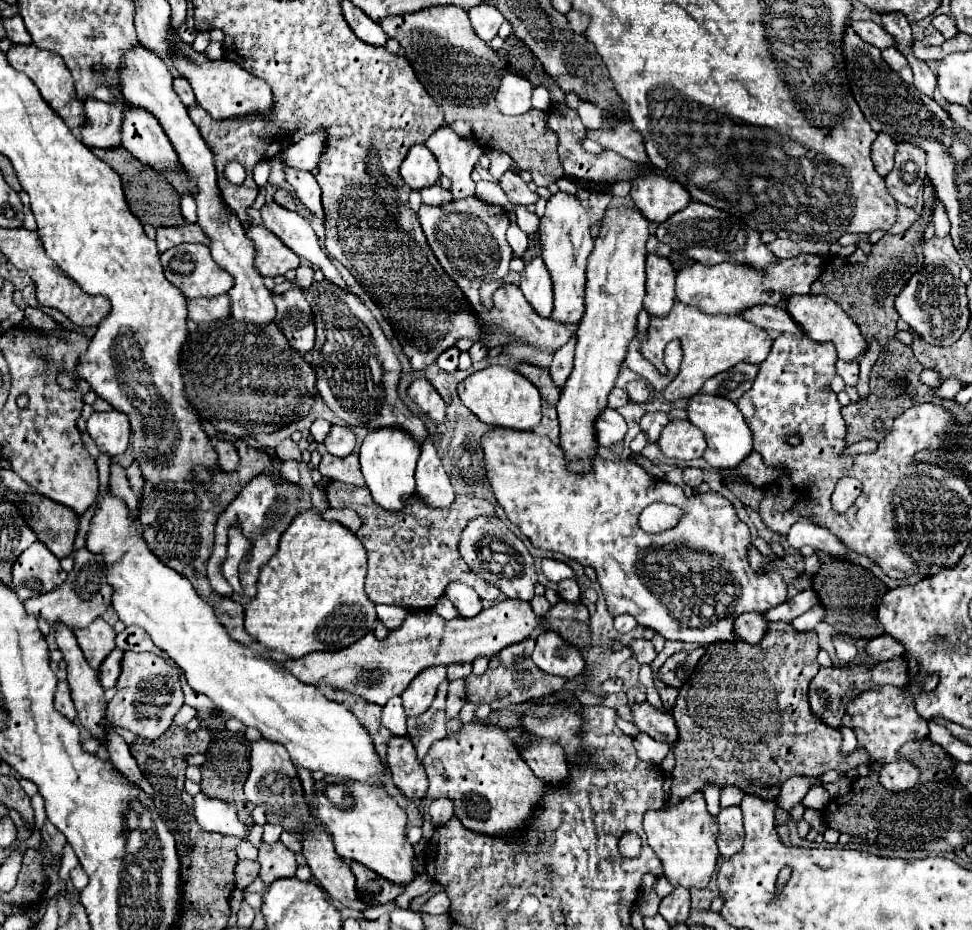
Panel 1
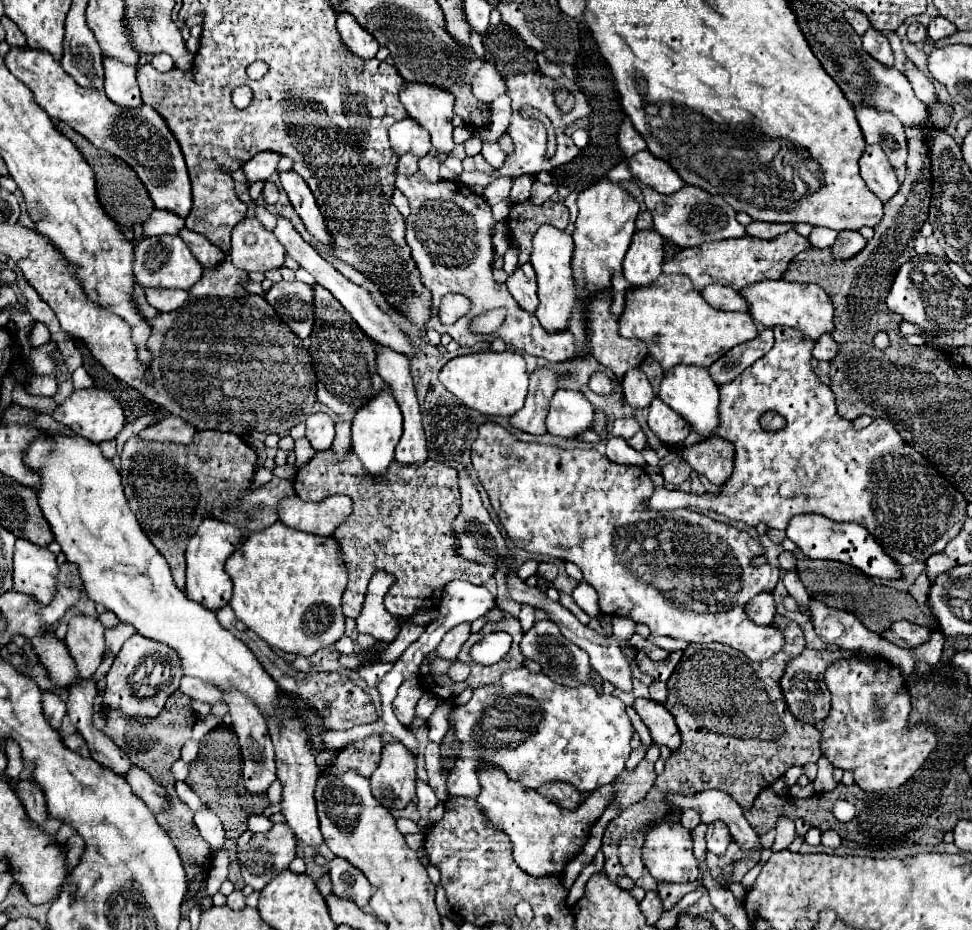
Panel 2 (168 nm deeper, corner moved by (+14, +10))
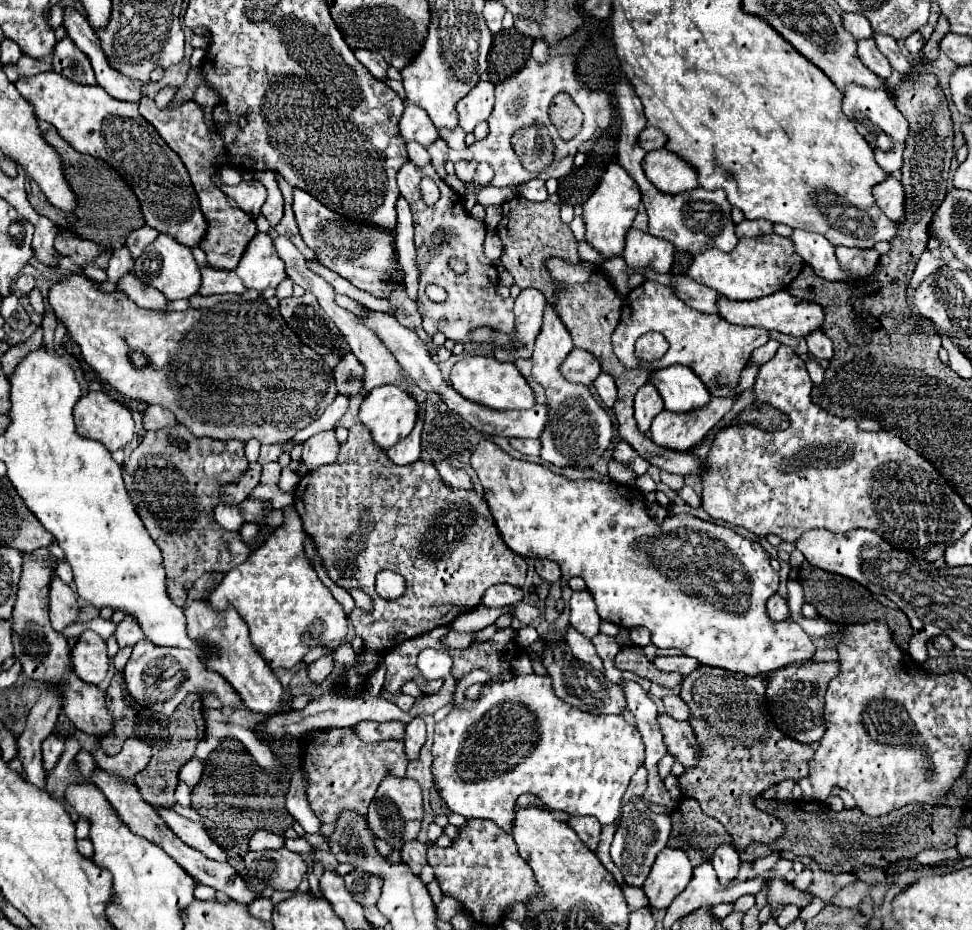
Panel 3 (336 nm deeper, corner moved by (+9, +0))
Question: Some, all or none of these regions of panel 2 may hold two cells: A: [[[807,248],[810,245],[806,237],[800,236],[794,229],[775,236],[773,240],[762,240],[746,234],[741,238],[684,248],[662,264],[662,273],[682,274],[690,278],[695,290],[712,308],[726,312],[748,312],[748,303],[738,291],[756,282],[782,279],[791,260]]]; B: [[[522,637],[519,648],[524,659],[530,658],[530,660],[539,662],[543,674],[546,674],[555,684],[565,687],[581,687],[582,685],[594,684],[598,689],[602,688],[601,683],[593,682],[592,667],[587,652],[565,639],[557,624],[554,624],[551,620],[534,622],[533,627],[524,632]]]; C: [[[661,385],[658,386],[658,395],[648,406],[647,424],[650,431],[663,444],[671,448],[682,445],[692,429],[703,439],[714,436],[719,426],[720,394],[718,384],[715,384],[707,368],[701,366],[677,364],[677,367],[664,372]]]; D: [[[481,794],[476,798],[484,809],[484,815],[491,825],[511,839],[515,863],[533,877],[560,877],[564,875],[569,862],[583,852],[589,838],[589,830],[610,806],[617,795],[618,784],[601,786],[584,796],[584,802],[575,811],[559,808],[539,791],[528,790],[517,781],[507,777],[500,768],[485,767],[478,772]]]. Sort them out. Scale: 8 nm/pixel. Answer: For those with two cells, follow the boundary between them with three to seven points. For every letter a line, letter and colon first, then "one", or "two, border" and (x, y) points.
A: two, border (699, 291), (711, 282), (727, 285), (737, 291)
B: one
C: two, border (657, 397), (679, 414), (689, 424), (691, 429)
D: one

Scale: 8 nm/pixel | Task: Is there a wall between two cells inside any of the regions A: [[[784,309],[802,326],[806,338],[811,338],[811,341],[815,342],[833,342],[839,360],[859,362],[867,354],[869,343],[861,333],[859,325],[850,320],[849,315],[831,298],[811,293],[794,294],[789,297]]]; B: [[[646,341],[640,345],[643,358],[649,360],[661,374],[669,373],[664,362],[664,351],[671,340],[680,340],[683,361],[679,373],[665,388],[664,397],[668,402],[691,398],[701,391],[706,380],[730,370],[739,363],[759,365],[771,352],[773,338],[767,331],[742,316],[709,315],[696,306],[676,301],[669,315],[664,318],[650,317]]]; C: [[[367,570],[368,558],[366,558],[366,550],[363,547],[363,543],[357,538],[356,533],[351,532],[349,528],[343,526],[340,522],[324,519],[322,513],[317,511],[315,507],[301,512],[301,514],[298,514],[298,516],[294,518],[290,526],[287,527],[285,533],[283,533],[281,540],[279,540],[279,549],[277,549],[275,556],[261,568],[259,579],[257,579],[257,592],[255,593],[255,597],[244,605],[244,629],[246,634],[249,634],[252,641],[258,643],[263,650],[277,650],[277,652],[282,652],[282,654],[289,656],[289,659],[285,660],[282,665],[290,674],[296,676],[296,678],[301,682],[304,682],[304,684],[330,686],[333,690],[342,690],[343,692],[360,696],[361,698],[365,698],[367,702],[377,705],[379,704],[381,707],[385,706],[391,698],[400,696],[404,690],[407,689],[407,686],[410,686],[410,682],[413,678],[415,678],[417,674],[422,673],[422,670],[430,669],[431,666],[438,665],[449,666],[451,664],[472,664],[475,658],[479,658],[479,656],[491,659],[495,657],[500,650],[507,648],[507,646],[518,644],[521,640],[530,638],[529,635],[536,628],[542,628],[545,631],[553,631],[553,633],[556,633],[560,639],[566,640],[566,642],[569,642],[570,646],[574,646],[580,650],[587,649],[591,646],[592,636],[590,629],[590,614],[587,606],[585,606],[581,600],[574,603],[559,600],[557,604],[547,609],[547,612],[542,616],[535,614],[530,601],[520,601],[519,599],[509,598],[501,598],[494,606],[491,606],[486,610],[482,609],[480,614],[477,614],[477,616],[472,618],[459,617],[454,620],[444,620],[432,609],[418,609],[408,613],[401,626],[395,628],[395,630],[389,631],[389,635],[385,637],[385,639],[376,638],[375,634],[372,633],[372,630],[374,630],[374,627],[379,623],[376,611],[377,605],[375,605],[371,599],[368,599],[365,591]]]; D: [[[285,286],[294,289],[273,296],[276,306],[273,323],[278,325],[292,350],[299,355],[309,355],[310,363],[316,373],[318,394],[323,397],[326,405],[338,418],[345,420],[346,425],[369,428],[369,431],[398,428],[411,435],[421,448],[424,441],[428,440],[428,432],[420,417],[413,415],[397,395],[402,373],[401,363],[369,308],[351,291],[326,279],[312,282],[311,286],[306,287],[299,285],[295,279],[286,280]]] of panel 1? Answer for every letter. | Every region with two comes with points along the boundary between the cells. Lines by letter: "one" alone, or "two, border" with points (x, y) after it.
A: one
B: one
C: two, border (371, 633), (366, 633), (358, 640), (341, 649), (310, 652), (304, 656), (289, 658)
D: two, border (294, 289), (296, 287), (303, 294), (312, 312), (315, 332), (309, 354)

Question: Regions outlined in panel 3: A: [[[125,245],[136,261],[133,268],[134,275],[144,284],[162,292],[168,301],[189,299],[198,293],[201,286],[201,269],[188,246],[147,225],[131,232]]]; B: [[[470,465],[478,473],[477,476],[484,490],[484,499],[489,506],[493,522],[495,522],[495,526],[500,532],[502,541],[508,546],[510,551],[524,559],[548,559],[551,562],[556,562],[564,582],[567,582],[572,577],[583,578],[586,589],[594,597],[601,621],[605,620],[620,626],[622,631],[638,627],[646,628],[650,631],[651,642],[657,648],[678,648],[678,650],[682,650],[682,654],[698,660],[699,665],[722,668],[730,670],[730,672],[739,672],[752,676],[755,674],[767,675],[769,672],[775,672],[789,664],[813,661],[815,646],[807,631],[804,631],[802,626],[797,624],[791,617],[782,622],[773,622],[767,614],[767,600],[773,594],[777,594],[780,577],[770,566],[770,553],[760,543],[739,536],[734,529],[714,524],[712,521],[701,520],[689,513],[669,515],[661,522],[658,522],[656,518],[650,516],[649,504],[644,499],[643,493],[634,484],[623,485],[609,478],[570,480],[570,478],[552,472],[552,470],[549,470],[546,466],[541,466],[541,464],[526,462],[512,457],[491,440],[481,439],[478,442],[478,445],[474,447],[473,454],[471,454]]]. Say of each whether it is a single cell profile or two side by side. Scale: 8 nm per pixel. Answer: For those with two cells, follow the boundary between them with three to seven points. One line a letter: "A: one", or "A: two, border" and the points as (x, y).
A: two, border (160, 233), (152, 243), (134, 258)
B: one

